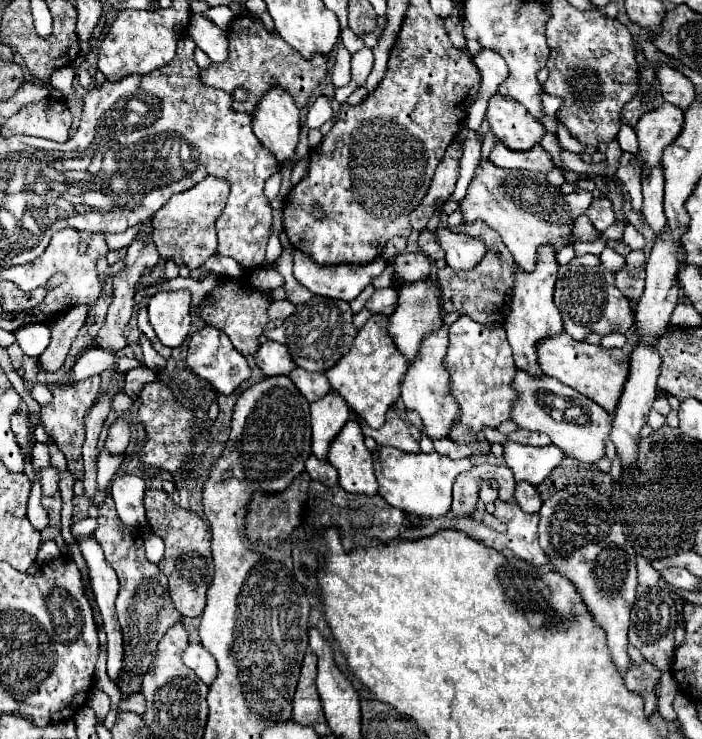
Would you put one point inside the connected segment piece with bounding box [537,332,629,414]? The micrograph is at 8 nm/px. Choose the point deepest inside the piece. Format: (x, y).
(599, 373)

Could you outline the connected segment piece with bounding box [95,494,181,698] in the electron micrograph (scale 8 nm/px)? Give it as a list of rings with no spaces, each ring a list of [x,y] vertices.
[[[107,494],[103,504],[99,506],[95,538],[105,552],[107,564],[117,572],[119,584],[121,584],[119,596],[117,596],[117,614],[119,614],[121,630],[123,630],[125,660],[123,660],[123,674],[121,674],[119,690],[127,698],[129,694],[139,692],[141,676],[151,666],[151,654],[153,654],[157,642],[161,640],[161,636],[167,632],[169,626],[173,626],[181,620],[181,614],[173,606],[171,596],[167,592],[165,574],[145,558],[141,530],[127,528],[121,524],[121,520],[117,518],[111,494]]]

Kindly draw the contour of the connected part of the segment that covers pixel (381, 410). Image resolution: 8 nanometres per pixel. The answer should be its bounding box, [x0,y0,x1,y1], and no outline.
[327,314,407,428]

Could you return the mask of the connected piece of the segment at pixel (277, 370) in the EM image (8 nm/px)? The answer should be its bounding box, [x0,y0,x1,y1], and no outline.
[253,340,295,376]

